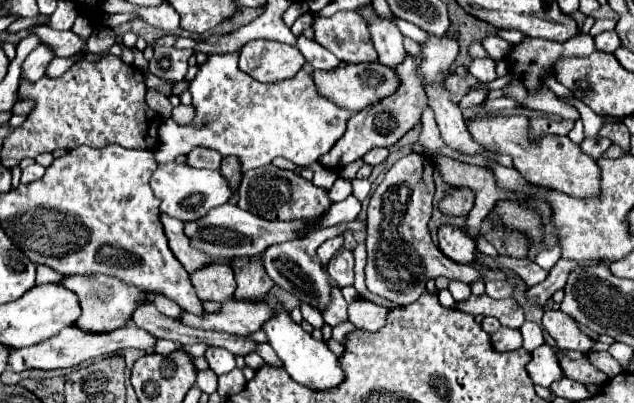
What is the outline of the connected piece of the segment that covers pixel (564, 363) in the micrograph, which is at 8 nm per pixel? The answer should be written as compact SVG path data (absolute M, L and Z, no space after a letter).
M557 352L557 360L559 360L559 366L563 370L563 376L567 376L571 380L577 380L585 386L587 384L597 384L599 386L599 384L607 382L607 376L603 372L597 372L597 368L593 368L591 362L585 356L579 358L579 360L571 360L571 358Z

